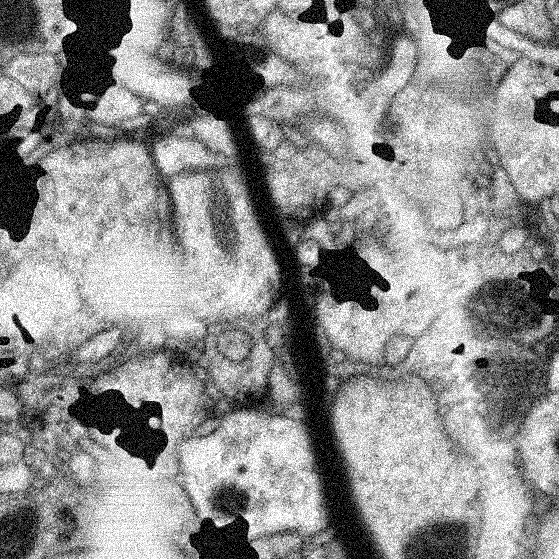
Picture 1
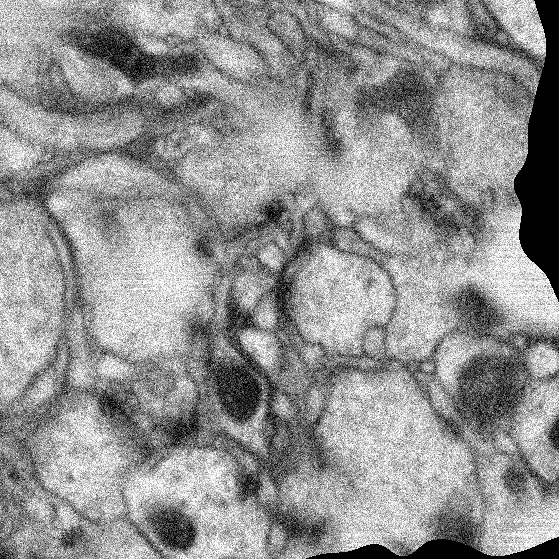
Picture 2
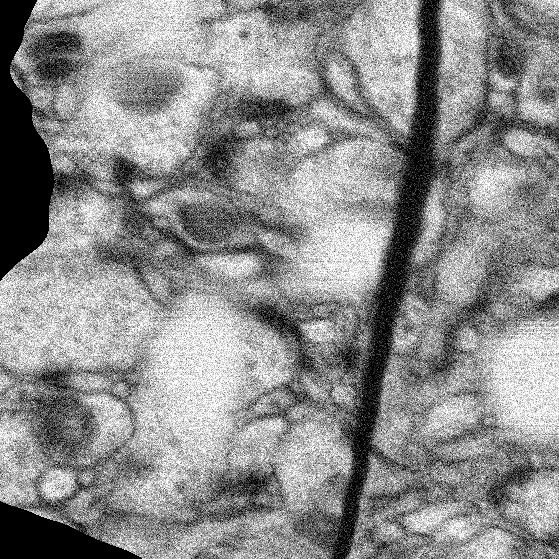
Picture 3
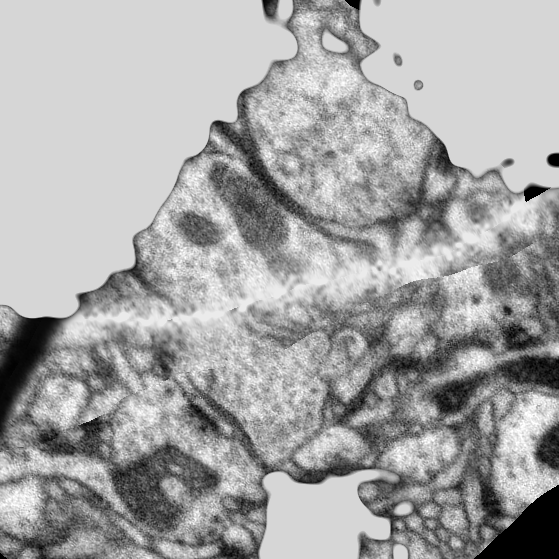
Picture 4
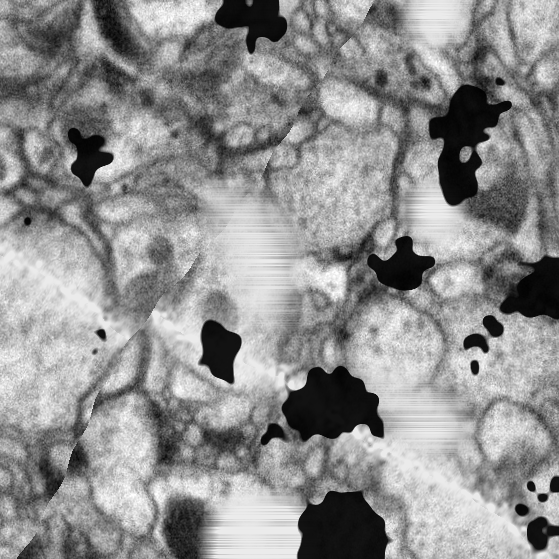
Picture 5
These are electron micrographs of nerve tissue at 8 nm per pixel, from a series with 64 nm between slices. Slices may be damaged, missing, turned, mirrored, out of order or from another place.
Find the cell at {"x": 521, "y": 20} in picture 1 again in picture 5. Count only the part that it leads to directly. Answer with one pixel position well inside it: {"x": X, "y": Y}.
{"x": 553, "y": 70}

